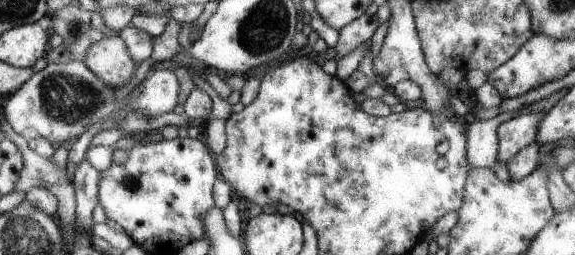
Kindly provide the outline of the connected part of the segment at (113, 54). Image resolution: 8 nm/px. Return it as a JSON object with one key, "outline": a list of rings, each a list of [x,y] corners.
{"outline":[[[119,35],[93,43],[85,53],[84,63],[105,85],[113,89],[128,84],[139,67],[135,59],[131,59],[125,41]]]}

